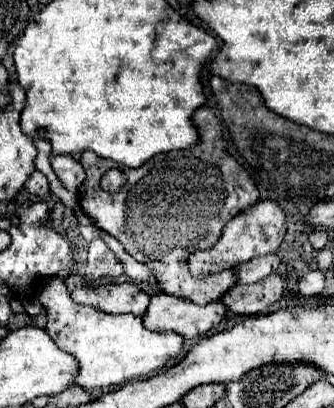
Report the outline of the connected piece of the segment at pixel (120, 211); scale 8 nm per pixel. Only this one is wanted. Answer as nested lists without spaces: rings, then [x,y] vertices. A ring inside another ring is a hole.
[[[201,107],[195,113],[195,125],[201,135],[197,147],[155,155],[135,169],[121,167],[127,183],[115,193],[101,189],[101,177],[117,163],[101,159],[93,151],[83,151],[79,163],[85,167],[87,179],[79,203],[99,229],[113,235],[129,255],[149,267],[161,291],[195,303],[209,303],[221,299],[235,285],[235,271],[227,267],[205,279],[195,277],[189,271],[189,255],[215,247],[225,223],[245,207],[255,205],[259,191],[245,167],[229,153],[223,139],[223,121],[209,107]]]

